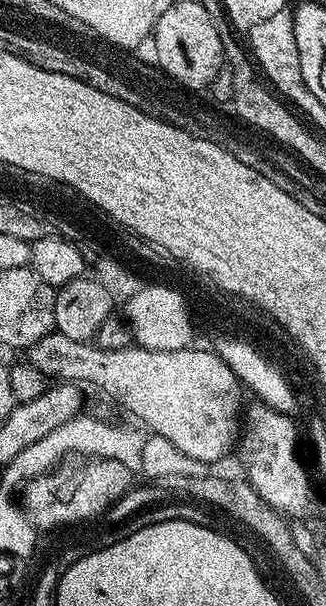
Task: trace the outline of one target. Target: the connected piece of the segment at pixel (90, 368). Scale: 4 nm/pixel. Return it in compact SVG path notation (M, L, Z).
M54 332L28 346L27 361L35 368L39 368L39 372L43 372L46 379L78 384L90 382L91 385L98 386L107 397L114 398L127 413L134 414L146 431L159 437L166 437L179 448L180 452L208 463L227 457L238 445L239 423L243 418L243 405L241 406L243 386L235 372L212 349L193 349L159 352L131 344L122 350L100 350L96 344L70 340L69 337Z

